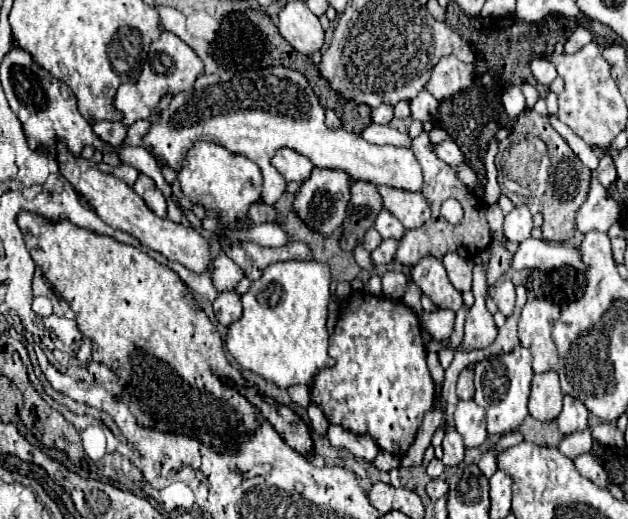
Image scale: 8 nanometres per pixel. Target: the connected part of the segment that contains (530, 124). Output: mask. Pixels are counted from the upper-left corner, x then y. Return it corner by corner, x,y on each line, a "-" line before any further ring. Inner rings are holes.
524,110
518,116
518,120
516,120
514,128
512,128
512,140
522,138
522,136
536,136
536,138
544,140
546,146
548,146
548,154
552,158
550,184
548,184
544,196
536,198
536,200
530,200
530,204
534,206
534,212
540,212
544,216
544,224
542,224
544,238
548,242
566,242
566,240
570,240
574,236
574,230
576,230
574,216
576,216
576,210
582,206
582,202
588,196
592,176
590,176
588,168
580,162
580,158
564,142
564,138
550,126
548,116
542,116
538,112
534,112
534,110

